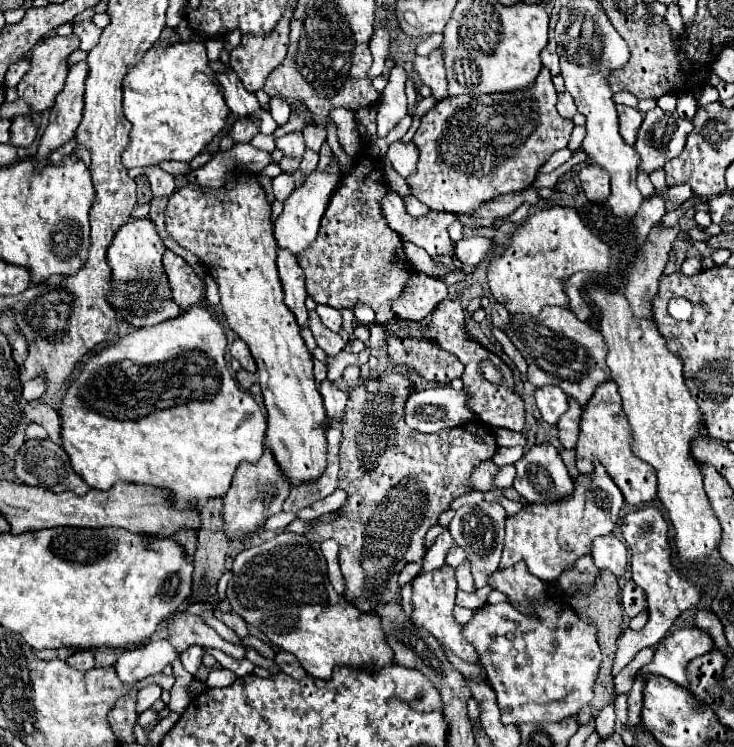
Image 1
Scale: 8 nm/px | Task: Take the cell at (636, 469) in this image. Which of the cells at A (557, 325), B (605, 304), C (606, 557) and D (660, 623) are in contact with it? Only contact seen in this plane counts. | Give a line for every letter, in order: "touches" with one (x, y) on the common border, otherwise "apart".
A: touches (593, 391)
B: touches (631, 438)
C: apart
D: touches (643, 505)

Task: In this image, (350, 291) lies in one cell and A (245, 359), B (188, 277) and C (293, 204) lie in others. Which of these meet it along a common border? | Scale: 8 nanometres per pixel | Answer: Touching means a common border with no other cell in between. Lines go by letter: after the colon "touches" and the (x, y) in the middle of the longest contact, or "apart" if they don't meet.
A: apart
B: apart
C: touches (322, 216)

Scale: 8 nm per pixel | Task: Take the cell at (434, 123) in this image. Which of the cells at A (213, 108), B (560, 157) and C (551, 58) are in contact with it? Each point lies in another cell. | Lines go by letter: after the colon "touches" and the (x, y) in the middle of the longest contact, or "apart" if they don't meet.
A: apart
B: touches (550, 156)
C: touches (548, 67)

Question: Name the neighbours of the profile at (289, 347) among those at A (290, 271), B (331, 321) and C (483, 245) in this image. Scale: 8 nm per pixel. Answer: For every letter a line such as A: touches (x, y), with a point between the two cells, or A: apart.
A: touches (283, 291)
B: apart
C: apart

